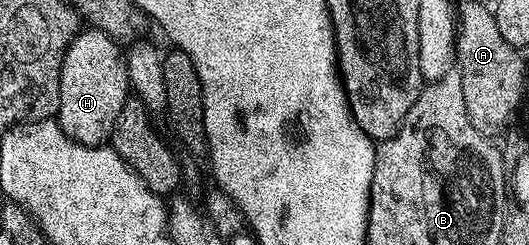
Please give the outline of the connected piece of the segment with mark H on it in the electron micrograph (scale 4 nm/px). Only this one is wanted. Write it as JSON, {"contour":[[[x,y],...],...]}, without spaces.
{"contour":[[[79,29],[64,52],[64,64],[60,68],[60,104],[56,115],[60,129],[73,142],[79,142],[85,146],[101,146],[109,143],[112,124],[116,124],[116,116],[120,116],[120,108],[124,108],[131,94],[132,87],[126,71],[123,47],[115,39],[109,38],[103,30]]]}

